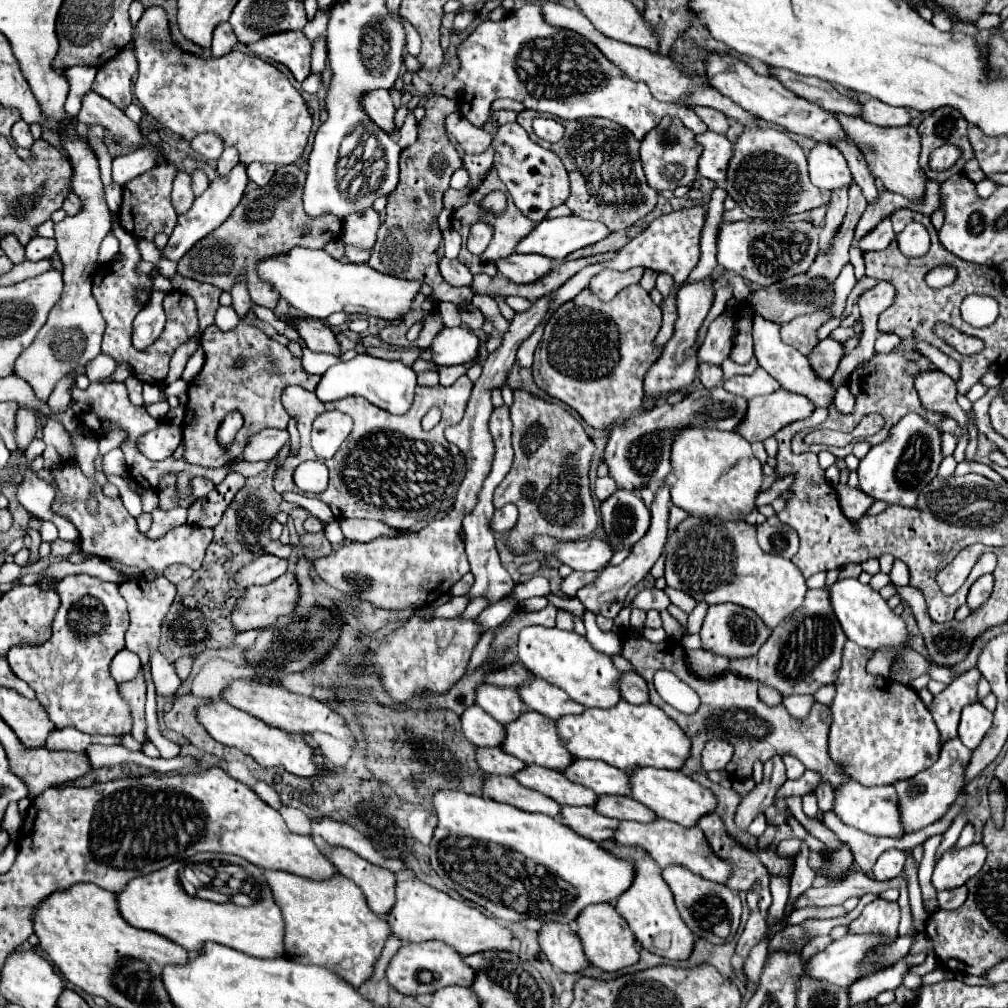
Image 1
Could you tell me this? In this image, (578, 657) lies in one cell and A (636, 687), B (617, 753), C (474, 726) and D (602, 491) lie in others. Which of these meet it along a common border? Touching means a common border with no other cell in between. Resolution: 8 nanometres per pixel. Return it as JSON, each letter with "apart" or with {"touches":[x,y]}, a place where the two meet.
{"A":{"touches":[619,687]},"B":{"touches":[604,708]},"C":"apart","D":"apart"}

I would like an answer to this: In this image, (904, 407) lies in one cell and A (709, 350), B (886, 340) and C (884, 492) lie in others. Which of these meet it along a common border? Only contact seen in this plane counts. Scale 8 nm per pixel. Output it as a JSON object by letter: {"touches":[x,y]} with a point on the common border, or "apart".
{"A":"apart","B":{"touches":[888,352]},"C":{"touches":[904,416]}}

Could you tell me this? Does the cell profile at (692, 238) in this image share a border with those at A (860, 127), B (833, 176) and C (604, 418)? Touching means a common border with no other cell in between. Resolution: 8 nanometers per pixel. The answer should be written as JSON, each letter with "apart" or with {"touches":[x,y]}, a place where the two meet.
{"A":"apart","B":"apart","C":{"touches":[660,328]}}

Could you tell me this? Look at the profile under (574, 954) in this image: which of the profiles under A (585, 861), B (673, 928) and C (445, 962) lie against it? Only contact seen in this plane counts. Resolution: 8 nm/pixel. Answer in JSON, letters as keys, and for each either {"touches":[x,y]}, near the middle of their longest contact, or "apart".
{"A":{"touches":[556,922]},"B":"apart","C":"apart"}

